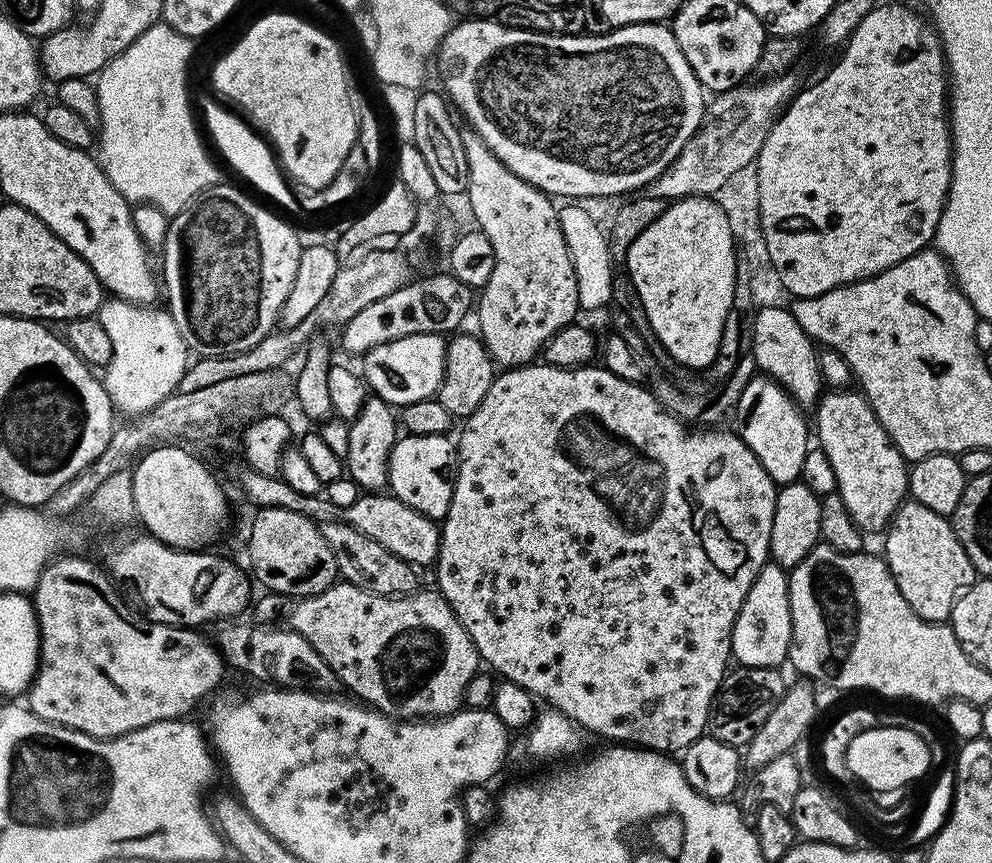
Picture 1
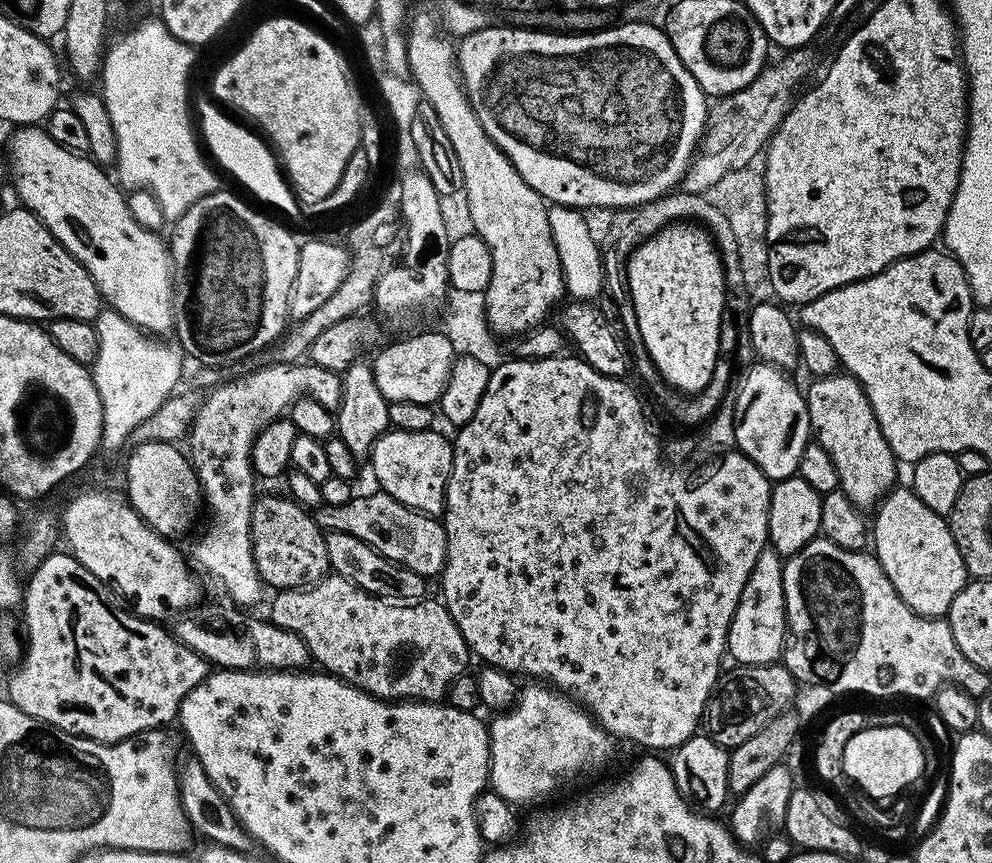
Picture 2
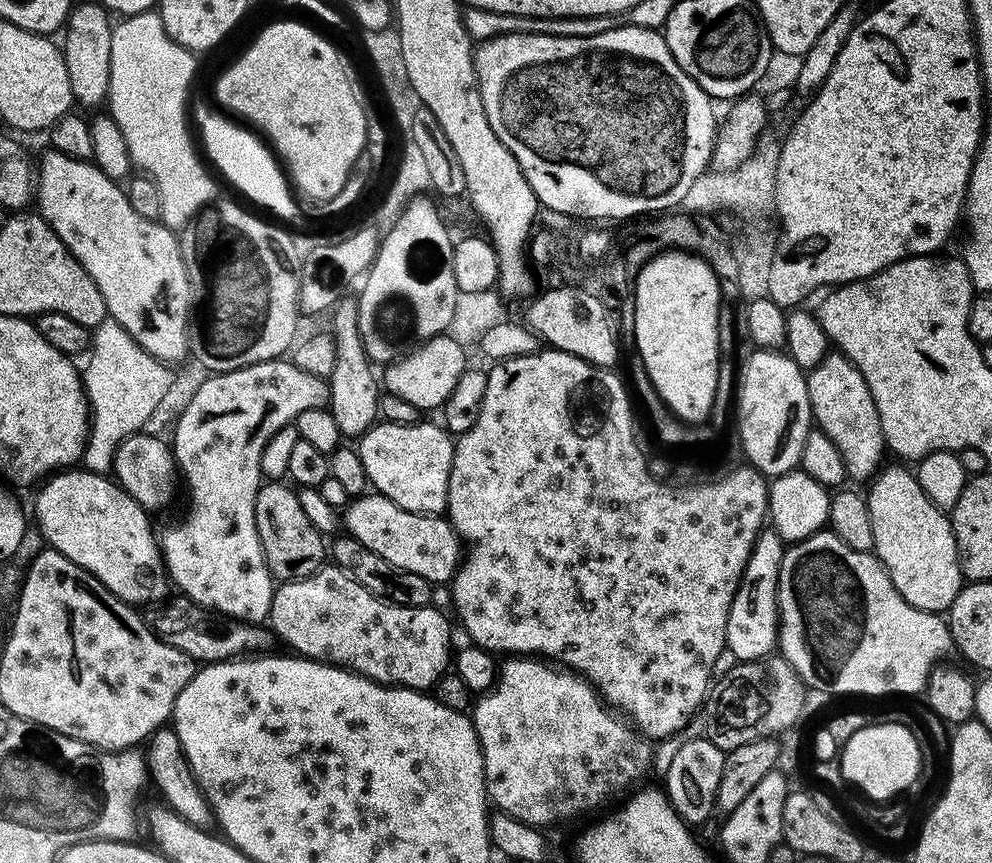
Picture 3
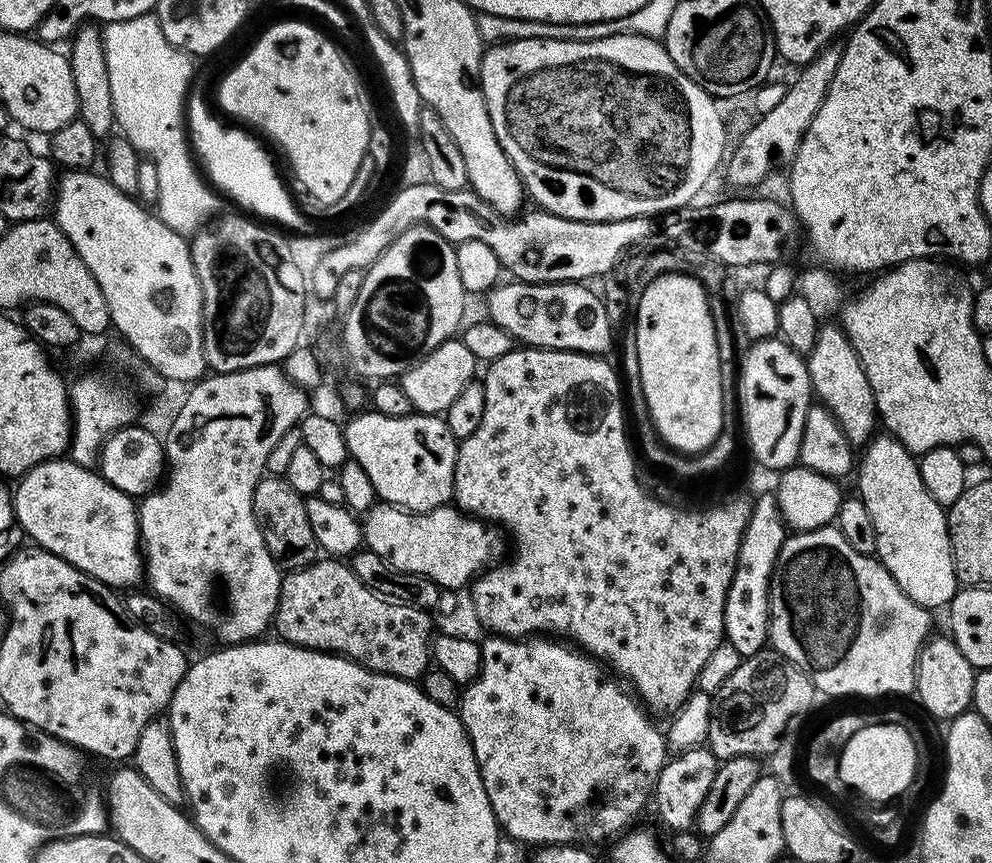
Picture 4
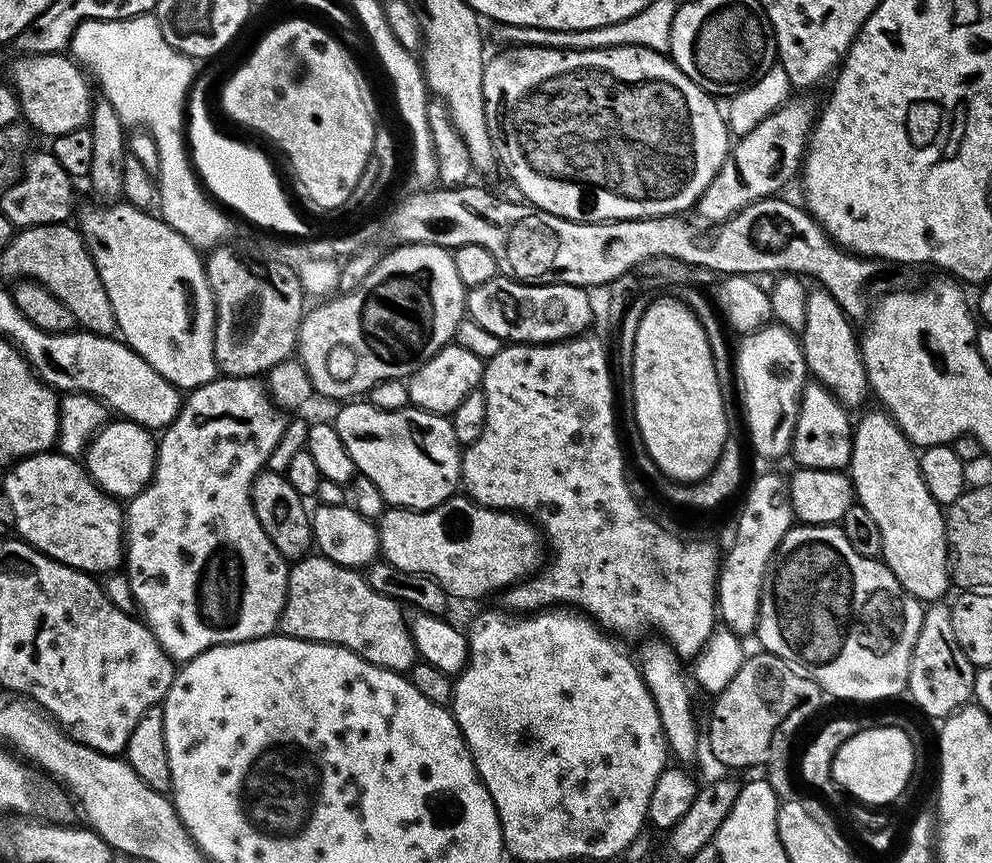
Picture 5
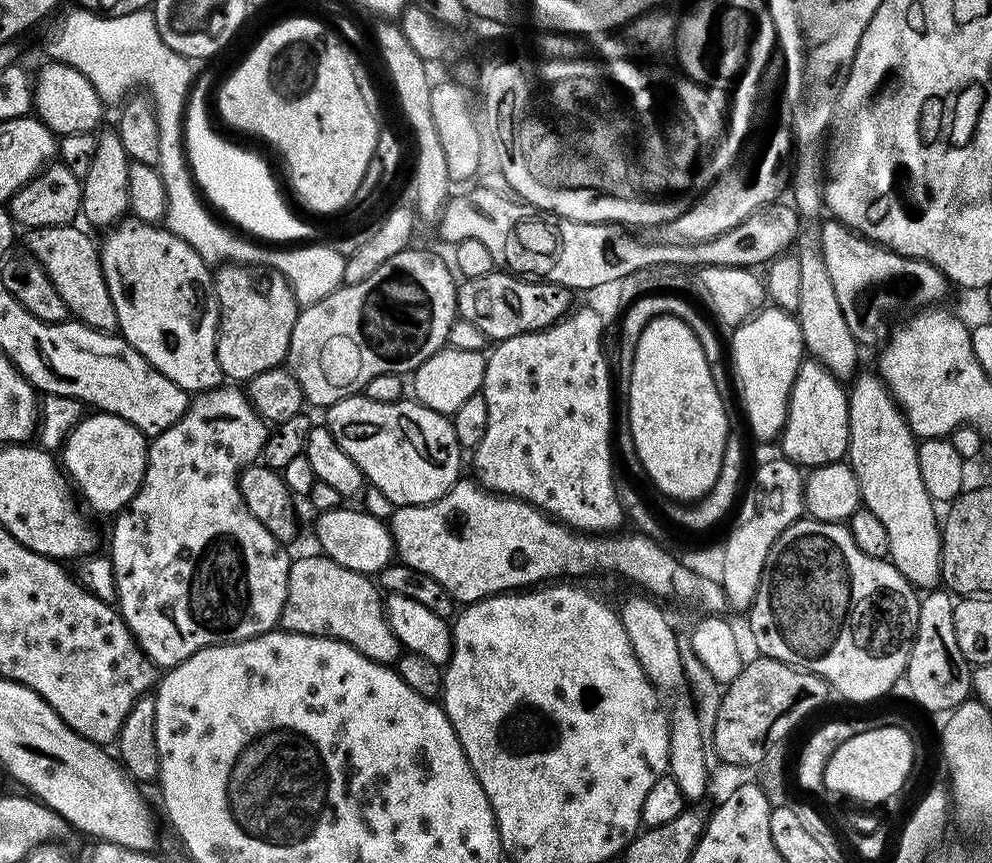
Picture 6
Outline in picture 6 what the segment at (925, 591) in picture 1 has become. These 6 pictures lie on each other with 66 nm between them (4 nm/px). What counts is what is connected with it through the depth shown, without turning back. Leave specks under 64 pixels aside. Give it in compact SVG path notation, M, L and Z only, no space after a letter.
M861 371L859 375L851 381L850 391L848 392L848 429L850 430L850 438L848 439L848 454L846 460L847 463L852 465L854 474L860 483L860 499L863 507L874 510L875 516L886 526L886 531L888 531L888 536L890 537L890 563L893 564L917 589L932 590L941 583L940 534L942 531L942 524L938 519L938 512L936 516L937 505L930 498L930 494L926 494L926 486L922 486L922 474L918 471L918 450L916 449L918 438L910 430L908 420L904 417L903 410L900 408L899 404L897 404L895 398L892 397L891 392L888 391L888 387L885 386L884 381L880 379L879 375L877 375L875 371L863 372L864 371Z

